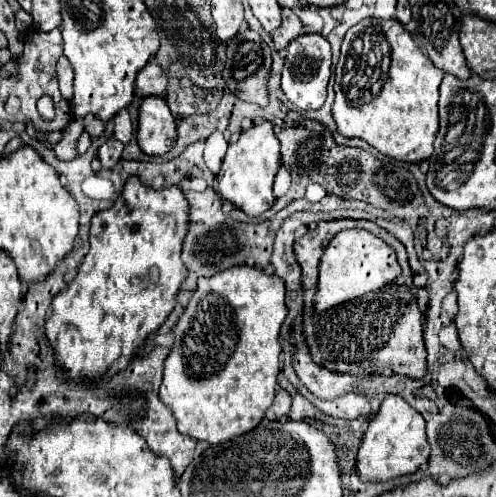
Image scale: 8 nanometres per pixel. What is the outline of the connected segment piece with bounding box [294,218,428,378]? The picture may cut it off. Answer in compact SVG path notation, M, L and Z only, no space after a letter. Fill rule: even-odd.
M332 220L320 222L314 230L306 232L302 238L296 240L294 252L298 264L302 266L302 286L304 286L304 336L310 346L312 360L332 372L346 372L352 376L366 376L366 374L382 374L394 376L404 374L410 378L424 378L428 372L426 366L426 348L424 348L424 326L422 326L422 312L416 304L418 288L412 284L412 272L408 266L408 256L404 244L394 238L390 232L382 230L374 222L368 220ZM346 228L366 228L384 242L388 242L398 256L402 266L402 274L390 282L388 286L380 288L378 292L370 292L366 296L354 298L350 302L338 304L334 310L316 312L314 310L314 294L318 282L318 264L324 248L328 242Z

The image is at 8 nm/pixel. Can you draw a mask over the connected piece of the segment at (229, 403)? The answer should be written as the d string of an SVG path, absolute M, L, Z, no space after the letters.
M242 264L198 280L198 288L172 330L176 342L166 358L164 380L160 386L160 400L172 410L182 434L208 444L222 444L260 424L276 392L282 352L280 328L286 316L286 286L276 274L270 276L258 268Z

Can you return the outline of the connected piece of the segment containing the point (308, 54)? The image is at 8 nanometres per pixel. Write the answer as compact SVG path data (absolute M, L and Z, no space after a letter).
M300 34L288 44L288 56L282 70L282 92L300 110L318 110L326 102L326 86L330 80L332 52L322 34Z

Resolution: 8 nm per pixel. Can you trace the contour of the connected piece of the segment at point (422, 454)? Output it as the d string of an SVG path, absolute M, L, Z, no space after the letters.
M386 394L380 410L370 420L368 430L364 432L362 446L356 456L356 470L362 480L390 480L396 476L412 474L422 464L428 462L430 446L426 442L422 414L414 410L402 396Z

